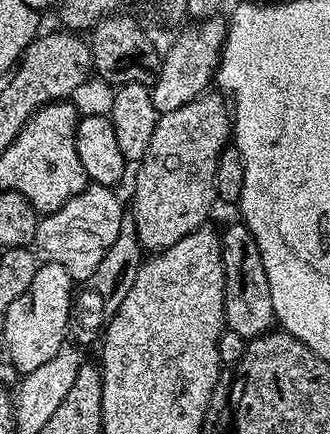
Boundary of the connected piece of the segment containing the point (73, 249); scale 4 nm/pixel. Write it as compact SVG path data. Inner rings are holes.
M94 182L82 189L62 209L51 211L41 218L36 230L35 250L47 262L62 265L71 273L73 280L88 279L98 269L98 261L106 257L106 249L118 241L118 233L122 229L122 221L126 217L126 207L120 204L117 192L111 187L103 187Z

